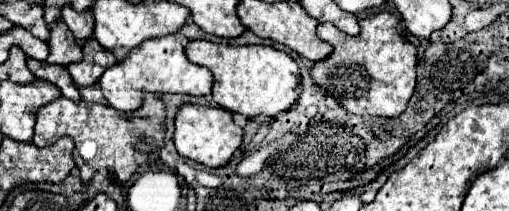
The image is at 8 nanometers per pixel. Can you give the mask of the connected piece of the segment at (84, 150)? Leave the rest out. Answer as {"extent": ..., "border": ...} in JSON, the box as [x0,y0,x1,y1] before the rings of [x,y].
{"extent":[33,94,165,182],"border":[[[155,94],[143,98],[141,110],[133,112],[131,118],[119,110],[95,102],[71,102],[59,96],[55,102],[39,108],[33,142],[37,146],[49,146],[61,136],[71,136],[75,140],[73,160],[81,172],[81,180],[89,182],[93,172],[107,168],[119,176],[119,182],[127,182],[141,166],[159,160],[159,150],[165,138],[165,110],[163,102]]]}

